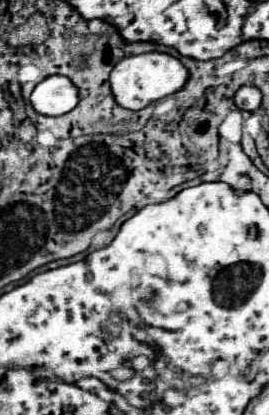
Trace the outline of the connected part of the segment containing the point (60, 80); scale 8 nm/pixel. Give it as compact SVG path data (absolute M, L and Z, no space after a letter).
M51 75L33 89L29 101L37 113L57 117L77 105L77 87L63 75Z

